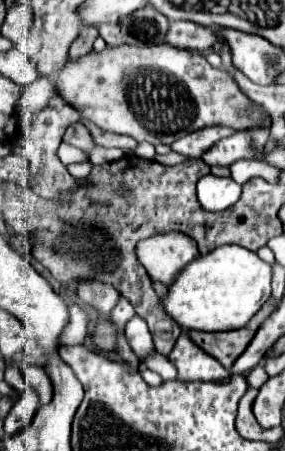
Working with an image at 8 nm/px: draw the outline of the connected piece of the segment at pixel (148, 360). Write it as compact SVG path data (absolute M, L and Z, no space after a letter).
M157 351L149 353L147 357L143 357L143 359L141 359L141 363L143 363L145 367L149 367L151 371L159 373L159 375L163 377L163 381L175 379L175 375L177 375L177 369L169 363L169 359L167 359L167 357L163 357L163 355L161 355L161 353L157 353Z

